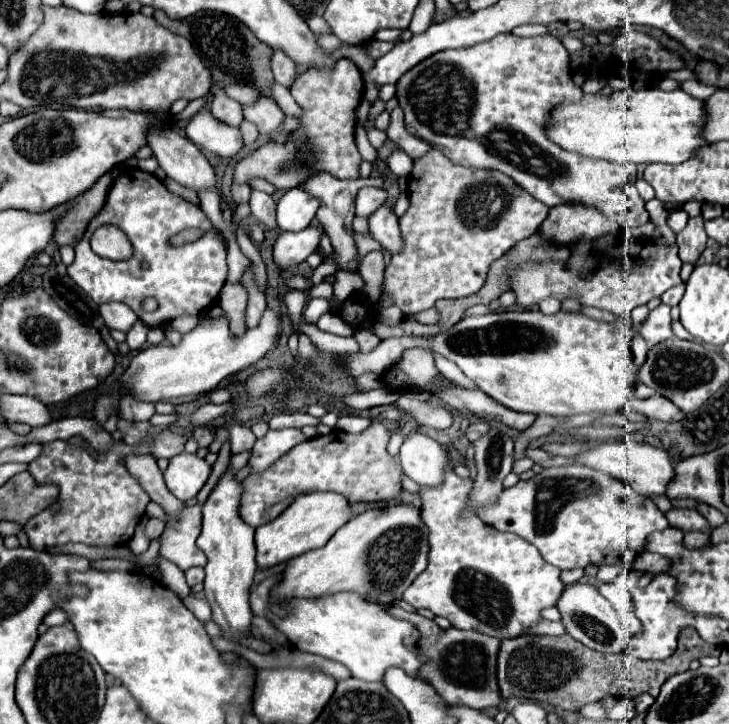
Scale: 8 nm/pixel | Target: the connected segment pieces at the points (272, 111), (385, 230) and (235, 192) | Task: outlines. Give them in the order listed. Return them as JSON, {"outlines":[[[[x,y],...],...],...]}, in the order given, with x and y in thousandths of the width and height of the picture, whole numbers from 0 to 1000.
{"outlines":[[[[354,134],[348,145],[335,148],[335,162],[348,170],[359,186],[370,186],[370,198],[392,198],[401,186],[390,178],[392,159],[379,145],[379,140],[368,134]]],[[[524,283],[521,289],[516,289],[505,300],[505,311],[508,311],[510,327],[521,333],[524,341],[529,341],[535,349],[549,347],[551,330],[549,330],[549,316],[546,316],[546,300],[540,297],[535,286]]],[[[318,250],[316,264],[318,264],[318,275],[321,275],[324,280],[332,280],[332,278],[340,278],[340,275],[343,275],[343,264],[346,264],[346,261],[343,261],[340,256],[329,256],[329,253]]]]}

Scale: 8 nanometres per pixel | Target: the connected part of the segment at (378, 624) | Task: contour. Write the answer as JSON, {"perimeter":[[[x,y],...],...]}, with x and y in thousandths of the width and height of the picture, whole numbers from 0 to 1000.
{"perimeter":[[[384,794],[362,800],[343,819],[343,838],[348,849],[368,852],[412,899],[433,902],[447,910],[475,919],[483,935],[497,941],[521,941],[532,921],[549,921],[565,935],[579,919],[579,905],[571,896],[573,872],[560,858],[549,858],[532,849],[532,844],[516,833],[497,827],[488,819],[461,819],[439,827],[401,827],[395,849],[390,855],[370,847],[368,819]]]}

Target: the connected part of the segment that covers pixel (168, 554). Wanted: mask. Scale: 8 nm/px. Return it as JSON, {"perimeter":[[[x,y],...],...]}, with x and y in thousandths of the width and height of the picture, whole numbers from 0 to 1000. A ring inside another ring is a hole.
{"perimeter":[[[255,698],[244,722],[228,722],[225,736],[219,739],[219,767],[241,778],[250,789],[261,783],[280,783],[283,769],[269,756],[274,739],[277,709],[274,698]]]}

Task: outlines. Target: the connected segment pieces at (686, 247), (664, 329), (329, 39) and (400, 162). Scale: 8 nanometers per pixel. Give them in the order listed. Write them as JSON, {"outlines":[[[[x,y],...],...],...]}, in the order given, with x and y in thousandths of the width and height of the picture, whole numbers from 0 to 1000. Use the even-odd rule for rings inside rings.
{"outlines":[[[[960,297],[947,300],[941,314],[927,327],[927,338],[933,344],[933,358],[955,363],[957,355],[963,352],[966,341],[968,341],[968,330],[971,327],[966,319],[966,302]]],[[[905,419],[897,430],[889,432],[889,438],[881,443],[881,449],[875,452],[875,460],[886,468],[889,479],[922,465],[922,454],[919,454],[919,424]]],[[[450,46],[450,48],[436,48],[436,59],[439,59],[442,68],[447,68],[447,70],[453,70],[453,73],[464,70],[464,68],[472,62],[472,59],[469,59],[461,48],[455,48],[455,46]]],[[[551,206],[538,209],[538,214],[529,220],[535,236],[546,244],[557,244],[565,236],[565,217],[560,217],[560,211],[554,211]]]]}

